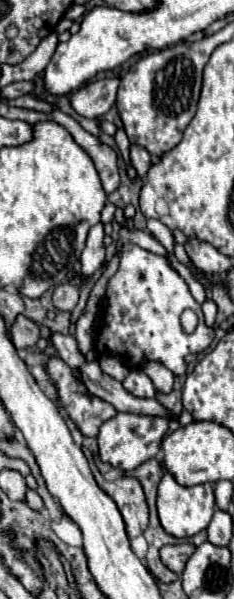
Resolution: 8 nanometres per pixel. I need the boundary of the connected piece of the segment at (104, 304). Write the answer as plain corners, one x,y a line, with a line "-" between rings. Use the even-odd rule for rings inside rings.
125,243
123,253
121,253
119,273
109,279
105,297
101,299
101,317
99,317
97,335
95,335
95,353
99,357
115,355
121,363
129,365
129,369
141,369
145,363
157,361
157,363
163,363
173,375
185,375
187,373
185,357
189,353
201,353
203,349
209,347
211,341
213,341
213,329
205,325
201,305
193,299
187,283
169,265
169,261
165,257
159,257
155,253
149,253
141,247
137,247
135,243
-
185,309
193,309
199,317
199,325
197,325
195,333
191,333
191,335
183,333
181,323
179,323
179,315

